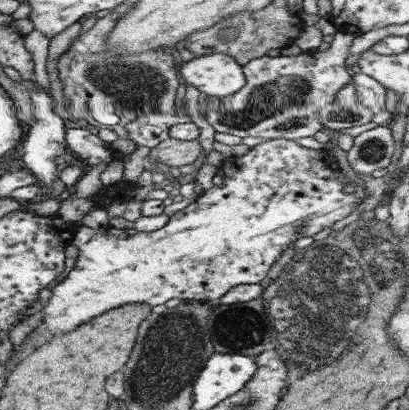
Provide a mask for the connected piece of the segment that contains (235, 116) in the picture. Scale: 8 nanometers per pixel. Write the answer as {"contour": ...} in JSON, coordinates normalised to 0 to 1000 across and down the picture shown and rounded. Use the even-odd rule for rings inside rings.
{"contour":[[[824,76],[817,95],[807,105],[800,124],[738,124],[733,134],[677,139],[643,137],[626,141],[597,159],[604,207],[577,229],[550,237],[550,259],[538,271],[513,271],[499,278],[499,285],[526,320],[553,322],[587,337],[677,339],[702,337],[724,341],[743,332],[768,332],[782,322],[792,307],[778,293],[778,259],[760,259],[763,249],[817,249],[826,220],[836,220],[856,198],[863,195],[863,180],[853,176],[846,161],[846,141],[856,141],[856,112],[866,102],[868,80],[844,80]]]}

